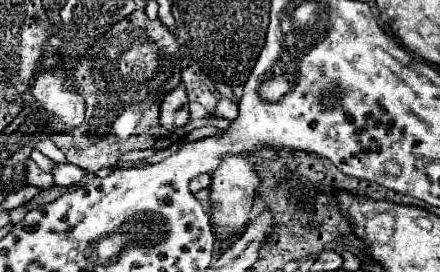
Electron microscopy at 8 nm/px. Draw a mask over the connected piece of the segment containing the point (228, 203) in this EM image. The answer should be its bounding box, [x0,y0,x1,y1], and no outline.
[211,154,259,240]

